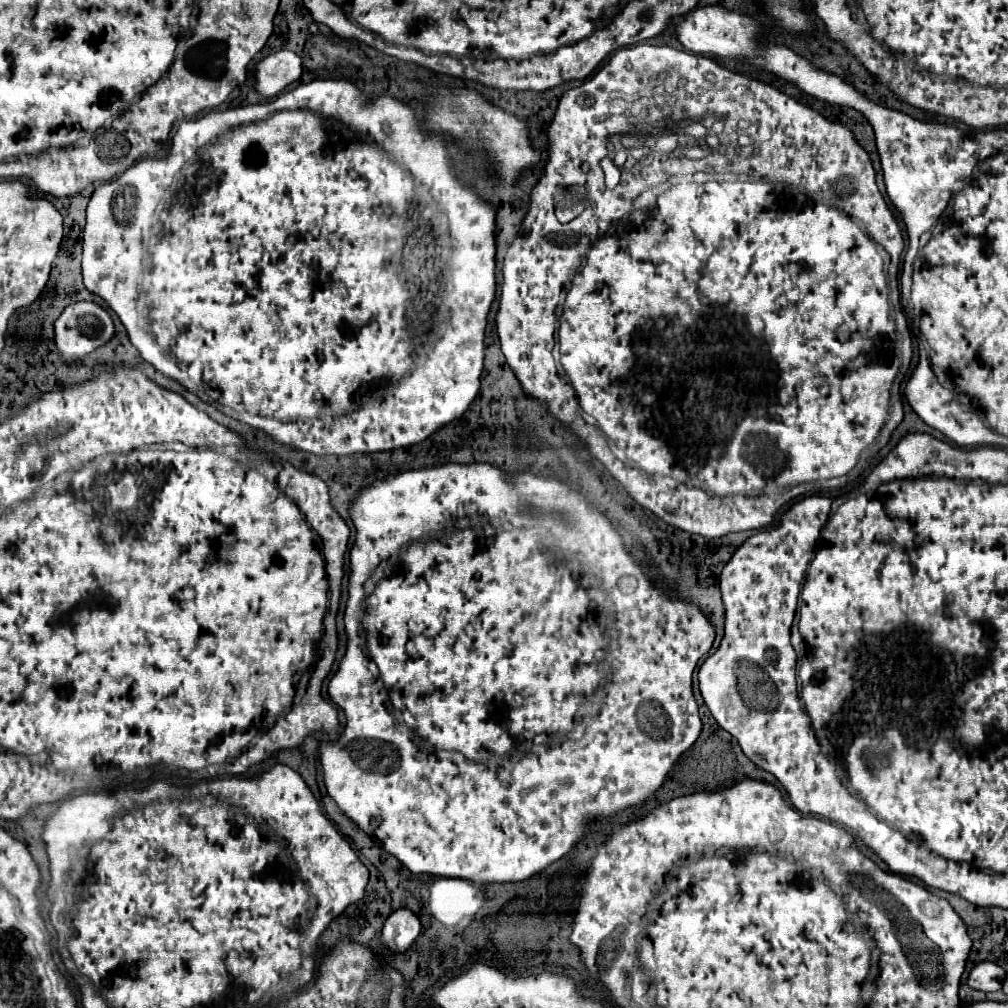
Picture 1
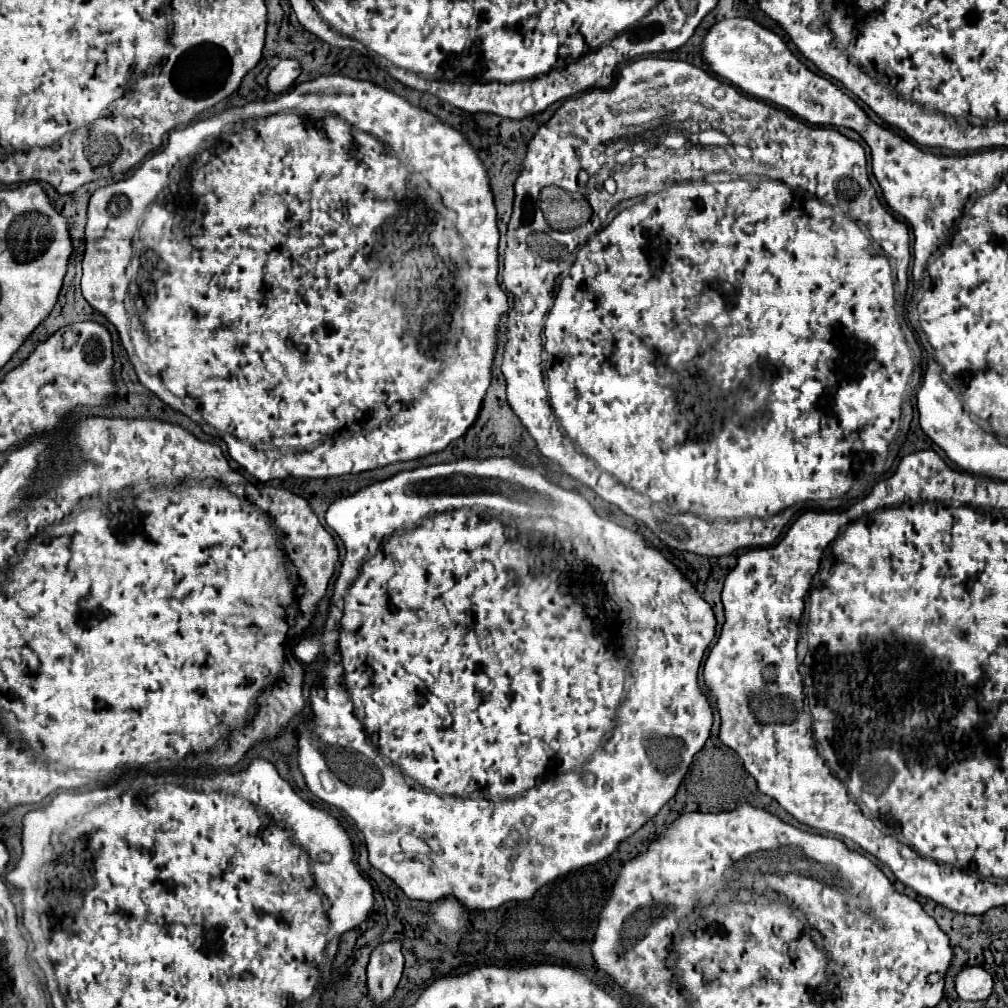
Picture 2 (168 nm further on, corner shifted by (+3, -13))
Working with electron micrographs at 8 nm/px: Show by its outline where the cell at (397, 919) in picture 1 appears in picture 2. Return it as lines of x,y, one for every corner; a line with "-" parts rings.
400,940
384,942
378,948
374,948
368,964
368,998
372,1004
382,1004
388,998
392,998
404,968
404,956
402,956
402,944

